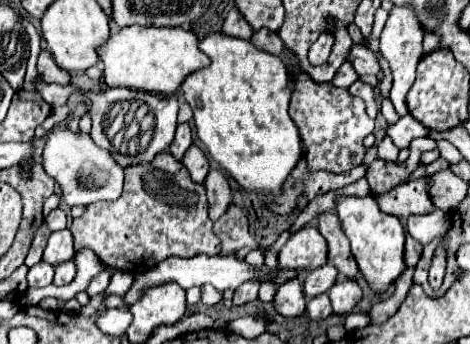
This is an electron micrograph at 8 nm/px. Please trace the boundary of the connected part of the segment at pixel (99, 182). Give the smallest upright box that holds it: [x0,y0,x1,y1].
[43,131,123,207]

